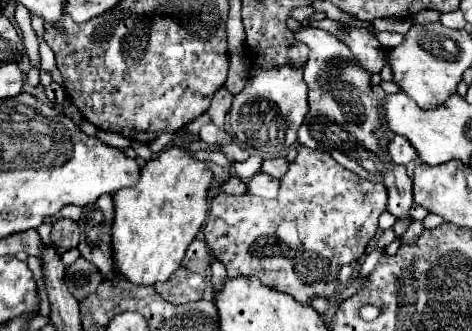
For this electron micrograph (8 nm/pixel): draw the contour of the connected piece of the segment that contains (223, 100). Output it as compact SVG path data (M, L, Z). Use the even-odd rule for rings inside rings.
M222 86L222 88L214 94L214 98L212 98L212 104L210 104L210 108L208 108L208 114L210 114L212 122L214 122L218 128L224 128L224 126L226 126L224 120L226 120L226 114L228 114L228 110L230 110L232 98L234 98L234 94L232 94L230 90L226 90L224 86Z

